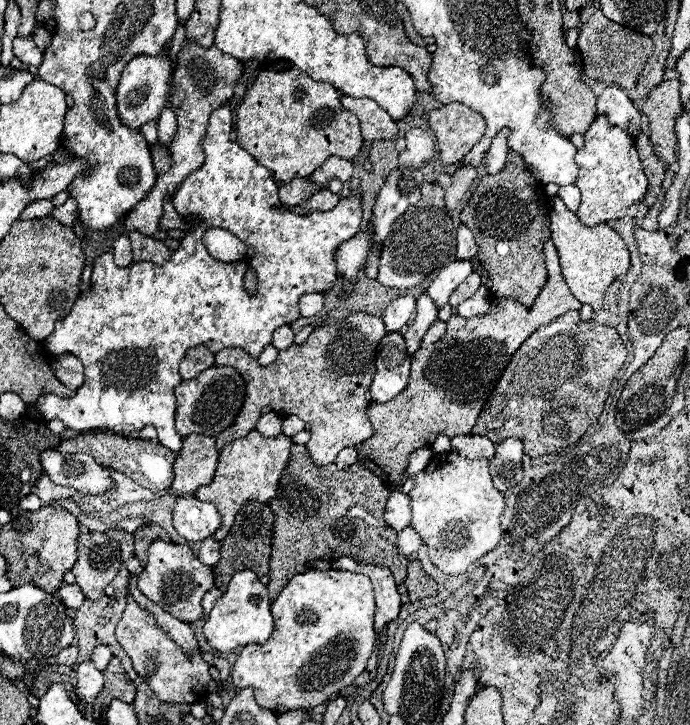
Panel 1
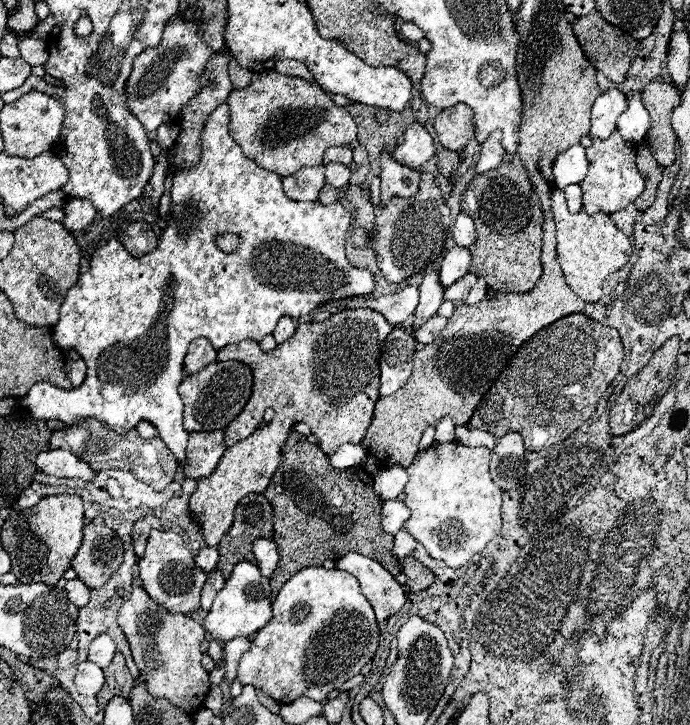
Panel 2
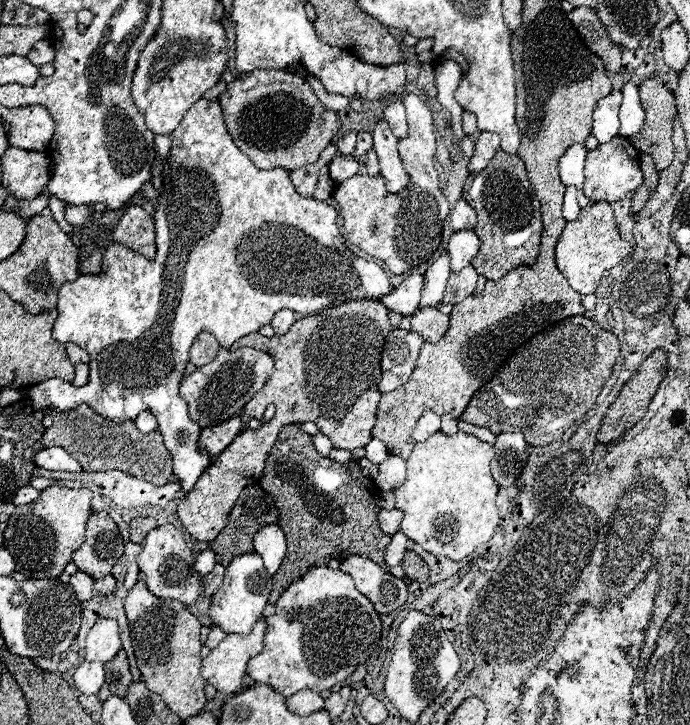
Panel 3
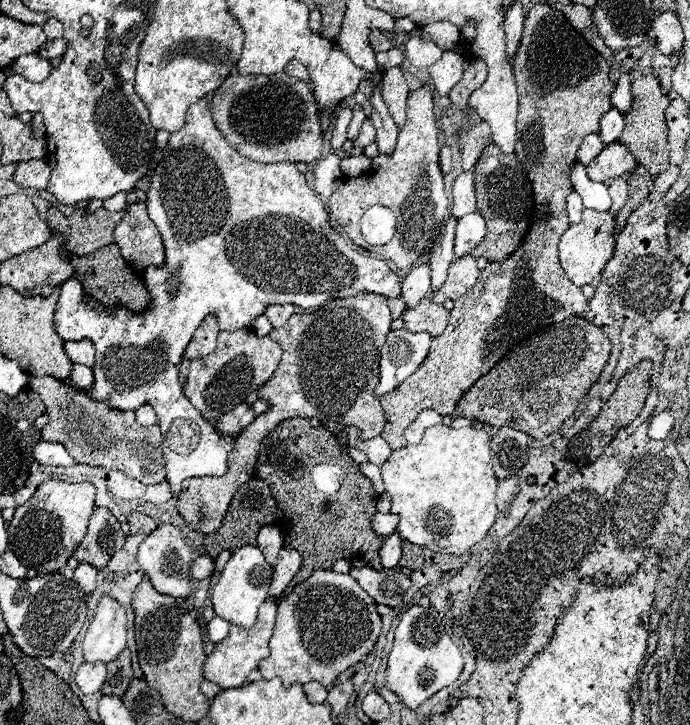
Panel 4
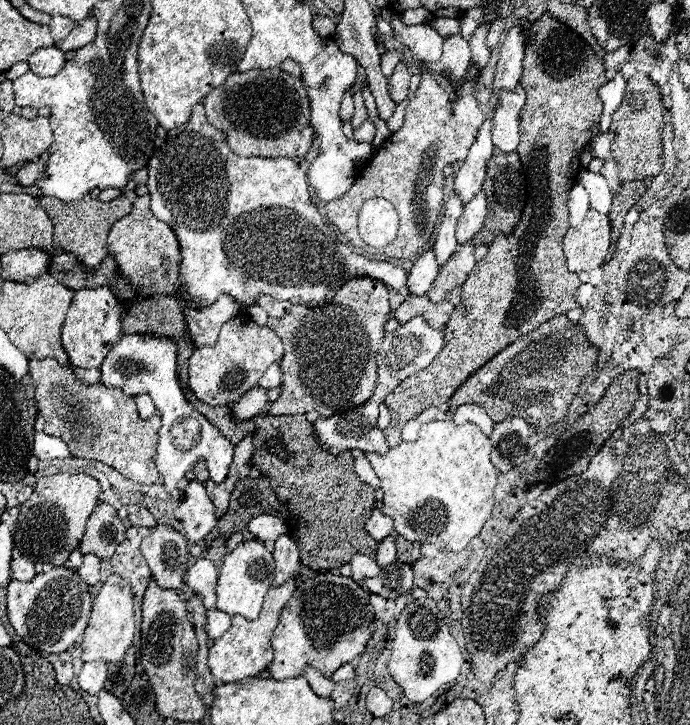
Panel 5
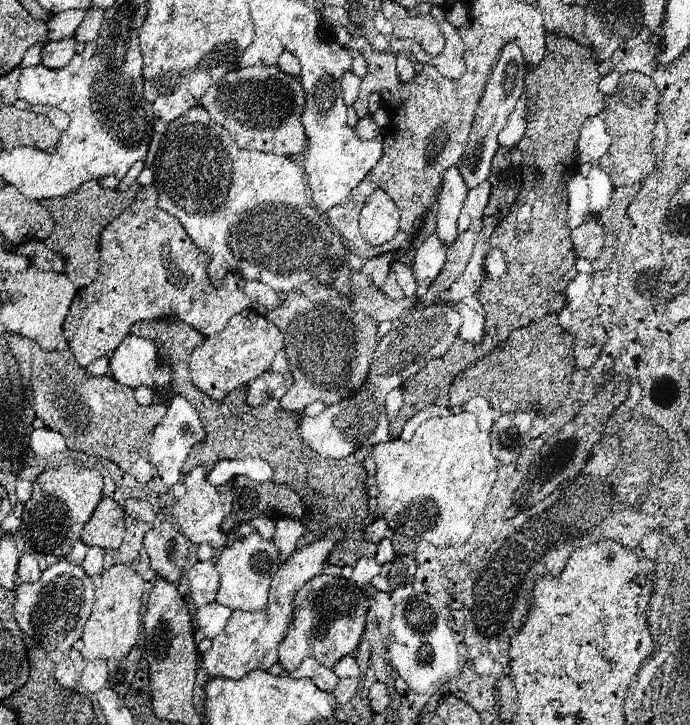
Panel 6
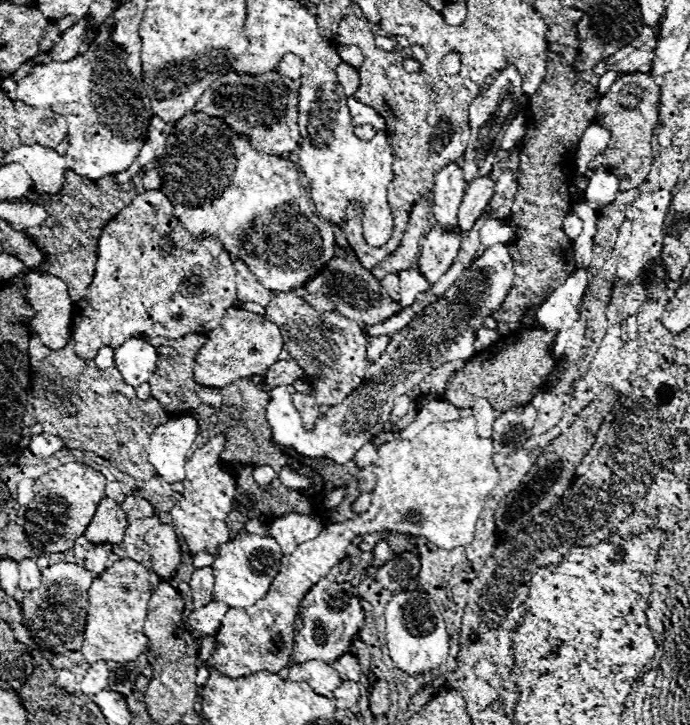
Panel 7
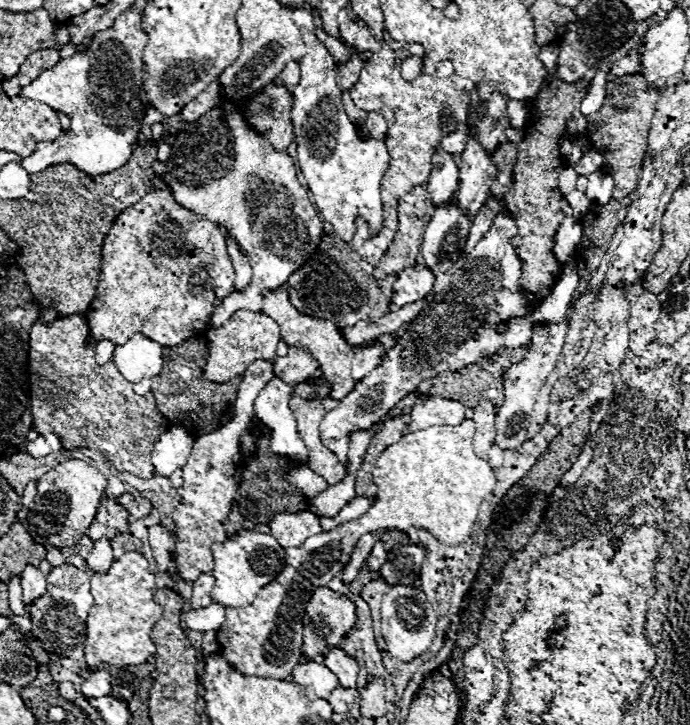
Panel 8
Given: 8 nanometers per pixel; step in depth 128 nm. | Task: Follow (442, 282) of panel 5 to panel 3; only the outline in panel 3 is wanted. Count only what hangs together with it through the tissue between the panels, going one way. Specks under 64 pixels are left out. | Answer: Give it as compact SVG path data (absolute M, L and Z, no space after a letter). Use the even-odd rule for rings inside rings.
M466 266L462 272L450 274L442 304L456 304L470 295L473 295L473 298L480 298L484 294L486 282L488 282L487 278L476 274L472 266Z

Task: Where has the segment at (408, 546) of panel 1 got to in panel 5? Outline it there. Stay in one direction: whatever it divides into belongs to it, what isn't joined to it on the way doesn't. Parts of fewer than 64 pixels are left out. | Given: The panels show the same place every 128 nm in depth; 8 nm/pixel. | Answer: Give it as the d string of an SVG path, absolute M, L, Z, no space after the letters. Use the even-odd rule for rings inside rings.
M388 536L388 538L384 538L384 540L378 544L376 562L378 562L382 568L396 562L396 542L394 542L394 536Z

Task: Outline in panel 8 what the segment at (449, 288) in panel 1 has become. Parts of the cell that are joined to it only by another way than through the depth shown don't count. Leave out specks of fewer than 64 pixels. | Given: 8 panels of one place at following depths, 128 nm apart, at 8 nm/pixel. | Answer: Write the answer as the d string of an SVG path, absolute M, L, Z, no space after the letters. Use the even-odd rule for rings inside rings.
M470 136L464 152L462 152L462 162L460 162L460 192L456 192L458 206L464 208L464 214L476 216L476 212L486 204L490 198L490 186L496 178L496 164L492 158L476 144L476 140Z

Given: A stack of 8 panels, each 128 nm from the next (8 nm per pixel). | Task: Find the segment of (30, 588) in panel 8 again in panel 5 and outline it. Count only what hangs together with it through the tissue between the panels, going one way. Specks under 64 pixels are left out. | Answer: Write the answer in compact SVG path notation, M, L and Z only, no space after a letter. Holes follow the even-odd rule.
M24 556L12 558L10 570L12 570L12 578L22 580L22 582L28 582L28 580L32 580L36 576L34 574L34 564L28 558L24 558Z

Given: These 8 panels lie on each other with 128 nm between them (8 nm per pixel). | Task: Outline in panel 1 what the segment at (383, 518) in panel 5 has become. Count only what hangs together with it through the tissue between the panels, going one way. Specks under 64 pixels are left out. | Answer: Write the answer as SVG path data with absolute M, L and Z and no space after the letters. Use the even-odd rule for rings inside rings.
M392 492L386 504L386 512L384 512L384 520L396 530L404 530L410 524L410 496L404 492Z

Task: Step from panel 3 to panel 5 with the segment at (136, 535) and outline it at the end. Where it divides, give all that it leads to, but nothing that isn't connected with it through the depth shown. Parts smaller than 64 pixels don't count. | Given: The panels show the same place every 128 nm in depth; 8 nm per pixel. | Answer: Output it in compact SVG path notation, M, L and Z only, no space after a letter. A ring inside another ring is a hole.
M128 506L128 520L130 520L130 524L140 524L144 528L156 526L156 520L152 520L152 514L140 506Z

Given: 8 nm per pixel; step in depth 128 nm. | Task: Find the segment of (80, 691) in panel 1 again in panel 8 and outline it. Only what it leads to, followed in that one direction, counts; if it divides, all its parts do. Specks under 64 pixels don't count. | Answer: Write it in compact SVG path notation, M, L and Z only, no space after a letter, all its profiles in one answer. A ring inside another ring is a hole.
M96 670L96 672L92 672L86 680L84 680L84 684L80 686L80 690L82 690L82 694L86 696L86 698L100 698L100 696L108 696L110 694L110 672L106 672L106 670Z

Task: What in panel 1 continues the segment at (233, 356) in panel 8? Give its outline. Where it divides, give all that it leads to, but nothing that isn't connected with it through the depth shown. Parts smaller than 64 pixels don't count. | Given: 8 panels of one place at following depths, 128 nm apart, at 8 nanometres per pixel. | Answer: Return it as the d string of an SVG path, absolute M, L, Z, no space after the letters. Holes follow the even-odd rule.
M208 368L206 372L200 372L192 380L182 380L182 384L176 388L176 432L186 438L190 434L208 434L208 436L218 436L224 432L240 412L246 396L246 386L242 376L230 368Z

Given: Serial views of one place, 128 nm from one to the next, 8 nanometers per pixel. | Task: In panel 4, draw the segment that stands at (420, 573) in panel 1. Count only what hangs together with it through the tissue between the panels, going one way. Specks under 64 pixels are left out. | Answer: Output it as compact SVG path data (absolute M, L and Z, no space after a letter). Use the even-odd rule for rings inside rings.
M402 542L402 560L400 560L400 568L408 568L408 570L420 570L424 566L424 550L422 546L410 544L410 542Z

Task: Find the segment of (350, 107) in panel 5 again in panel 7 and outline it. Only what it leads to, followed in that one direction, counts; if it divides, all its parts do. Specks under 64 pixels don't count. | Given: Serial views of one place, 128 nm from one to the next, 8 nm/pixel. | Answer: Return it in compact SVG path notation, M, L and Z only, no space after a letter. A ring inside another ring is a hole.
M342 62L338 68L336 68L336 80L338 84L344 88L344 94L346 96L354 96L358 84L360 84L360 76L358 76L358 70L352 68L350 64Z

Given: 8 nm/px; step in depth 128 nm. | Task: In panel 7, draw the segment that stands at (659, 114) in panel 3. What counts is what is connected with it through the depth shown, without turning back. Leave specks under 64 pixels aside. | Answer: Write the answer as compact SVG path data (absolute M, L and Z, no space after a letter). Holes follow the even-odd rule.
M642 72L620 74L598 104L594 120L606 126L612 134L612 142L604 150L604 166L618 178L620 190L636 188L638 184L642 184L652 168L654 156L650 140L658 122L658 104L660 104L660 88L650 74Z

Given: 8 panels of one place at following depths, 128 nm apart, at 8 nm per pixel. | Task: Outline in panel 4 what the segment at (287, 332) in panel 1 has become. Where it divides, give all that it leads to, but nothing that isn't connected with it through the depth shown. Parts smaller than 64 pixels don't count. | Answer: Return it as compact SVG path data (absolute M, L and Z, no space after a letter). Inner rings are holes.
M274 304L274 306L266 308L266 318L270 320L270 324L274 328L282 328L292 314L294 314L294 306L292 304L284 304L284 306L276 306Z

